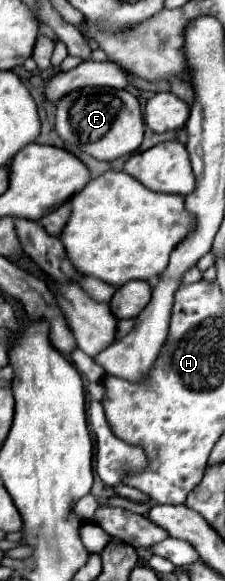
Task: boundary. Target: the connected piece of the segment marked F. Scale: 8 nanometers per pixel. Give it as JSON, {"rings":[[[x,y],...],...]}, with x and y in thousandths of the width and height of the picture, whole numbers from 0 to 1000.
{"rings":[[[391,148],[320,155],[267,169],[249,186],[249,227],[267,238],[373,265],[436,275],[516,275],[551,265],[596,262],[631,248],[640,207],[622,176],[569,155]]]}

